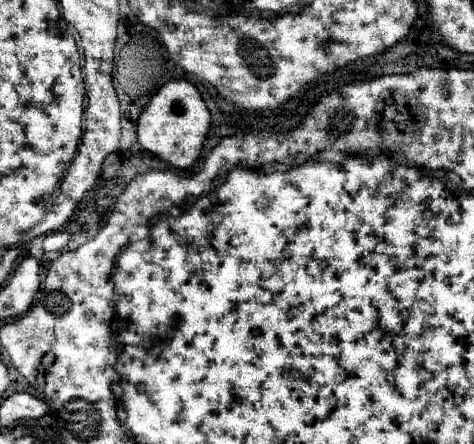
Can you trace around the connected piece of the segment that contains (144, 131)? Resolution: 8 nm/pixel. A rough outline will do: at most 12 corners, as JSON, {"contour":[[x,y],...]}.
{"contour":[[169,81],[139,115],[145,151],[189,169],[211,115],[197,87]]}

